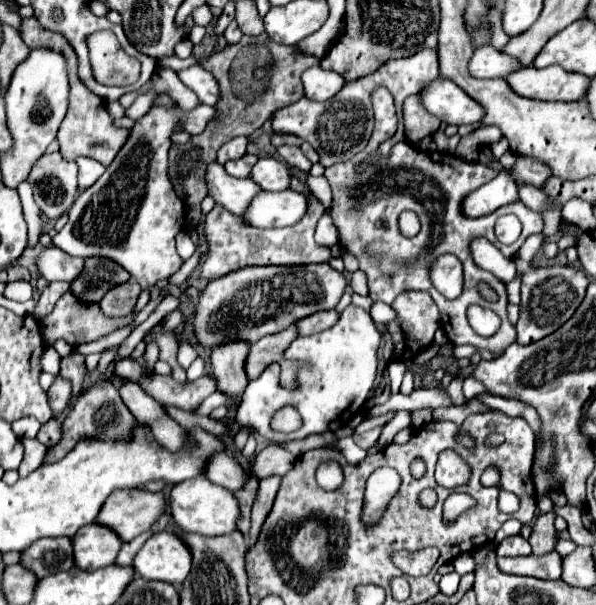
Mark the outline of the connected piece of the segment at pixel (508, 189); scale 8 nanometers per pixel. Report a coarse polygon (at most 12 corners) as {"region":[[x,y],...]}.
{"region":[[498,160],[496,178],[470,192],[462,210],[470,218],[486,216],[518,198],[514,178]]}

